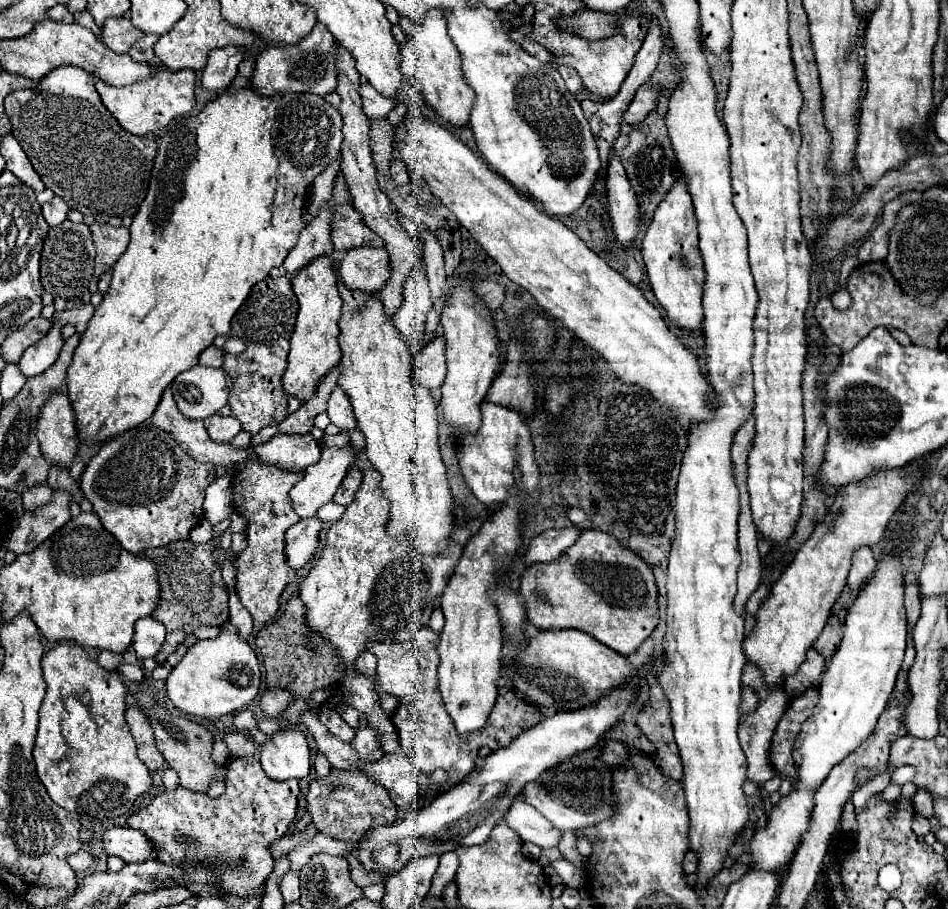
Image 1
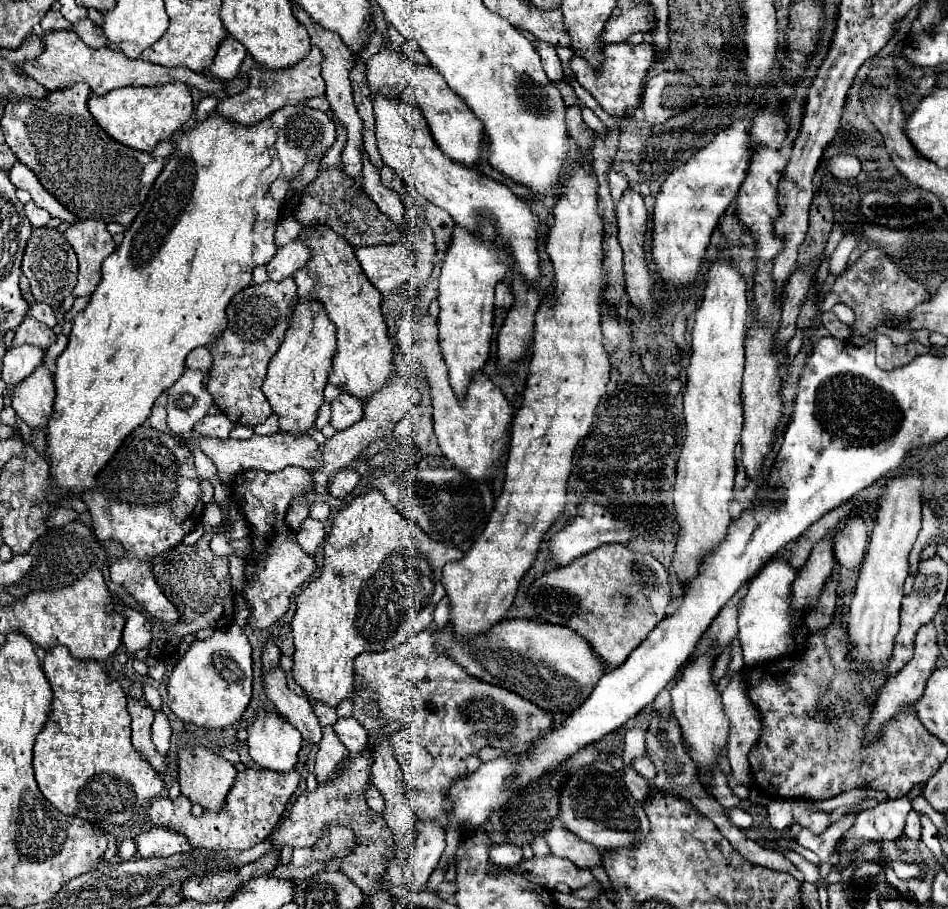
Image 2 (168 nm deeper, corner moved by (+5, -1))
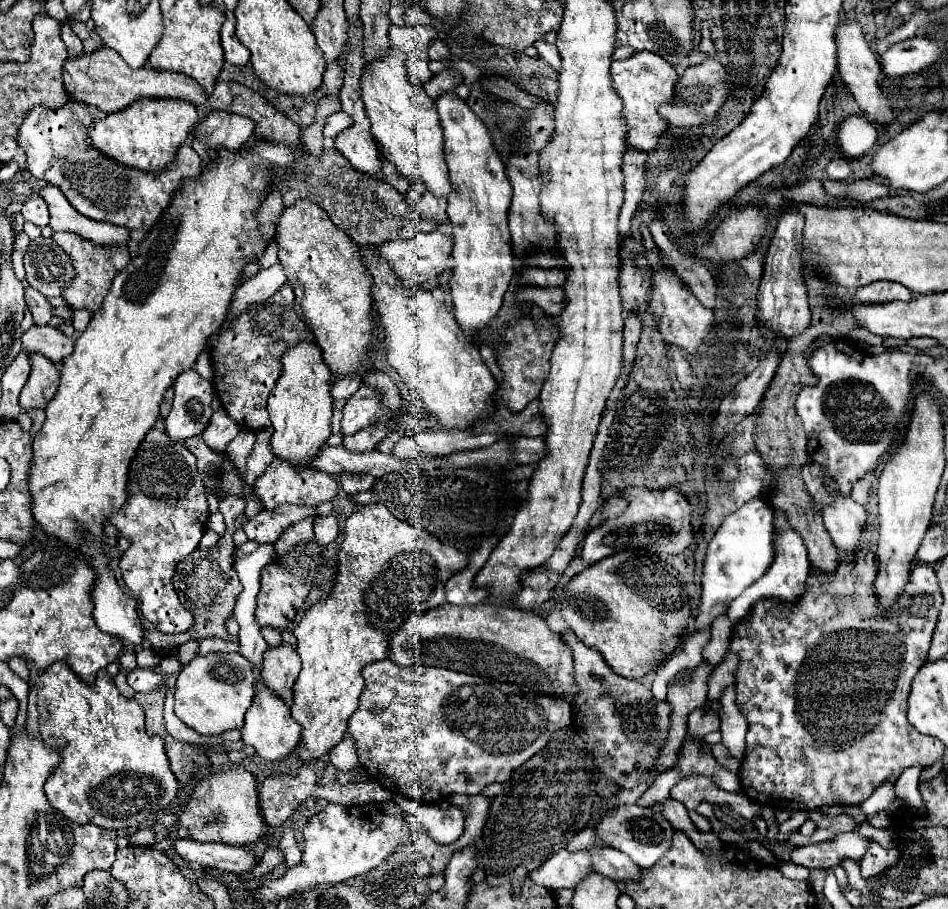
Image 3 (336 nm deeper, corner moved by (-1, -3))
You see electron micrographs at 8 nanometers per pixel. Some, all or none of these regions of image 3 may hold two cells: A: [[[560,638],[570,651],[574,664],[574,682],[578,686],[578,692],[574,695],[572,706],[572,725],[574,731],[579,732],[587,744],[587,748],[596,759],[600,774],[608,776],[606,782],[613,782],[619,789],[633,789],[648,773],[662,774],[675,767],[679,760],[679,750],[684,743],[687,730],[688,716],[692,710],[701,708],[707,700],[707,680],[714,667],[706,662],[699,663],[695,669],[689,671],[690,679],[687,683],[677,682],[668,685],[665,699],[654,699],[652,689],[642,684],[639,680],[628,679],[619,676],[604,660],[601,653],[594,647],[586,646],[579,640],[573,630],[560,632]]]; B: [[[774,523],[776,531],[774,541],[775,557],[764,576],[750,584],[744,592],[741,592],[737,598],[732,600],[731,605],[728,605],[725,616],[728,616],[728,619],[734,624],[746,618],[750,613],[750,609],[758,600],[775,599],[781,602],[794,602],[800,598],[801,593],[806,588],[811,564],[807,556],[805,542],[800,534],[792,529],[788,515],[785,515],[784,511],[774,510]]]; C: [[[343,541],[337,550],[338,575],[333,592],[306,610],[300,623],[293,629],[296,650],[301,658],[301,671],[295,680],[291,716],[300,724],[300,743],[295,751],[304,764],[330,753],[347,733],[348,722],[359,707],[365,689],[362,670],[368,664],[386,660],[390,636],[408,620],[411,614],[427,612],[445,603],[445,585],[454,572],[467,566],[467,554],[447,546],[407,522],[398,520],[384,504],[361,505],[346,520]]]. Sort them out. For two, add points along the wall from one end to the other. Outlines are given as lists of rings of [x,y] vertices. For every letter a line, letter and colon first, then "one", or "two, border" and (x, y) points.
A: two, border (666, 698), (672, 711), (668, 725), (668, 737), (656, 758), (656, 773)
B: one
C: one

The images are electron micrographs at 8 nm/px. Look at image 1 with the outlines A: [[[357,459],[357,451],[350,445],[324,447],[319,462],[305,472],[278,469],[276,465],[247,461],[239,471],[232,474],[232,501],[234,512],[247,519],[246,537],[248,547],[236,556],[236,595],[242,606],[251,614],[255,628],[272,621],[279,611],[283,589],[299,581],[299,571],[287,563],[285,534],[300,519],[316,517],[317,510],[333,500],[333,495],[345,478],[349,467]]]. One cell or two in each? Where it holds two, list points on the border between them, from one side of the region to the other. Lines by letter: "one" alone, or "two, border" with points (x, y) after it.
A: two, border (302, 472), (301, 478), (288, 491), (293, 511), (300, 518)

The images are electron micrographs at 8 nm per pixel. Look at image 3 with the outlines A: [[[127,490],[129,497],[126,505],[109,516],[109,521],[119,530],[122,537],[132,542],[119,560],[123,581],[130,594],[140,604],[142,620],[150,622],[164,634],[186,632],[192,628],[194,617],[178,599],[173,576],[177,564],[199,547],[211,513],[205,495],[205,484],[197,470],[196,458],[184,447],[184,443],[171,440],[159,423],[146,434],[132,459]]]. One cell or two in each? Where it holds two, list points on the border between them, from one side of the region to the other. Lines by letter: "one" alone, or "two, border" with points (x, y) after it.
A: one

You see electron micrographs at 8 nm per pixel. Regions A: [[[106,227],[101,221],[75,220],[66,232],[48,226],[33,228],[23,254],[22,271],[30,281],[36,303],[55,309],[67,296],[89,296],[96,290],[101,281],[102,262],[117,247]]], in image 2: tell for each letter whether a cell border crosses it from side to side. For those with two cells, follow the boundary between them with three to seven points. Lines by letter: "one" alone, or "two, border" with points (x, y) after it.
A: two, border (65, 232), (66, 240), (73, 247), (78, 267), (76, 282), (71, 294)

